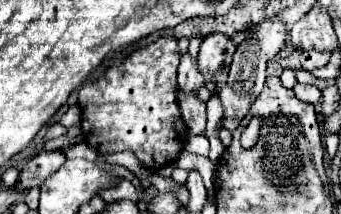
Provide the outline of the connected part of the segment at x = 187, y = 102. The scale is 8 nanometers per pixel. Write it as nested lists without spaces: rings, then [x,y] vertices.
[[[179,93],[179,109],[189,135],[205,135],[205,123],[207,123],[205,103],[201,103],[197,95]]]

